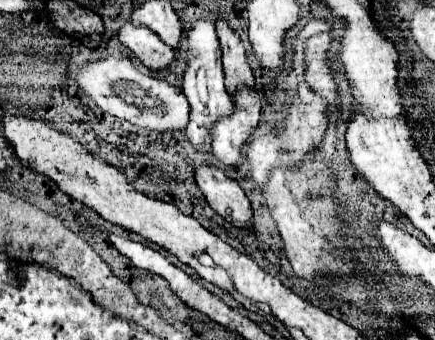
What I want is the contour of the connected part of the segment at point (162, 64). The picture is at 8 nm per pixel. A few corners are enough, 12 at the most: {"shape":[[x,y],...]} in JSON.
{"shape":[[121,27],[119,41],[151,71],[171,69],[175,51],[151,29]]}

